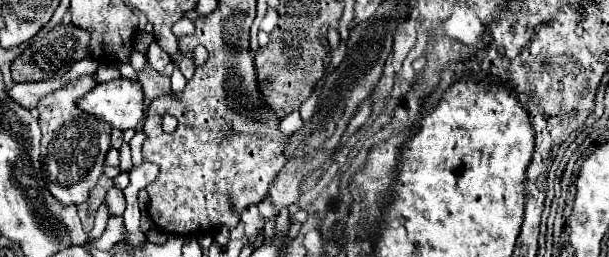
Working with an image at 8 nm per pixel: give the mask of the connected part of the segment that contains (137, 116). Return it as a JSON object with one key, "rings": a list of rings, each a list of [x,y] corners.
{"rings":[[[117,78],[95,86],[85,94],[79,104],[81,110],[107,120],[113,128],[137,128],[145,118],[145,96],[139,80]]]}

